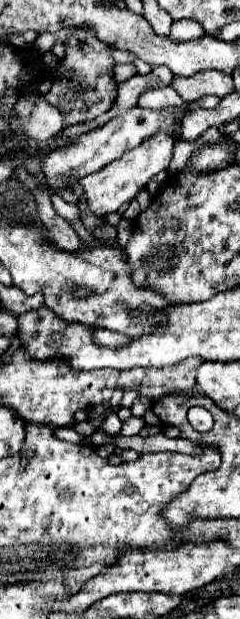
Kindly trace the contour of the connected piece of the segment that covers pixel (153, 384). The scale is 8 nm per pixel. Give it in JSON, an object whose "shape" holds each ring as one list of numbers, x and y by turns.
{"shape":[[184,359,178,367,166,367,166,371,136,369,136,383,130,389,136,387,140,395,158,401,176,389,190,389,196,383,196,369,202,363,204,359]]}

